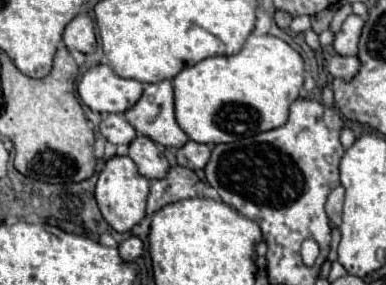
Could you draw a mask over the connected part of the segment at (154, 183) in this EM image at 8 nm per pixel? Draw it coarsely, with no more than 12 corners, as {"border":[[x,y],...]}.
{"border":[[175,166],[151,180],[147,214],[167,204],[201,198],[205,182]]}

